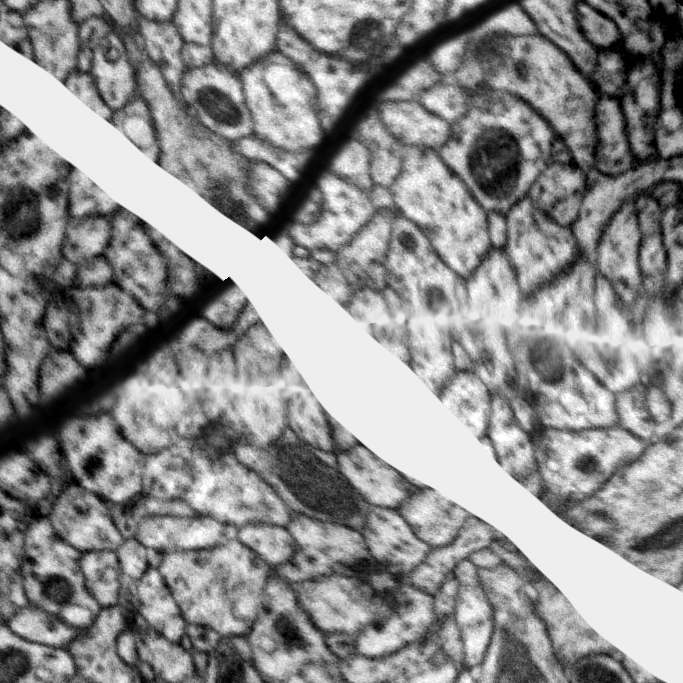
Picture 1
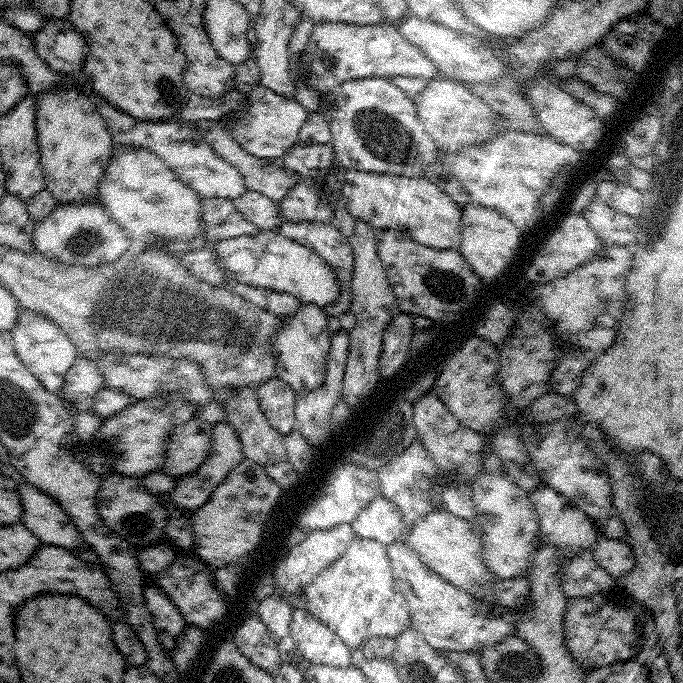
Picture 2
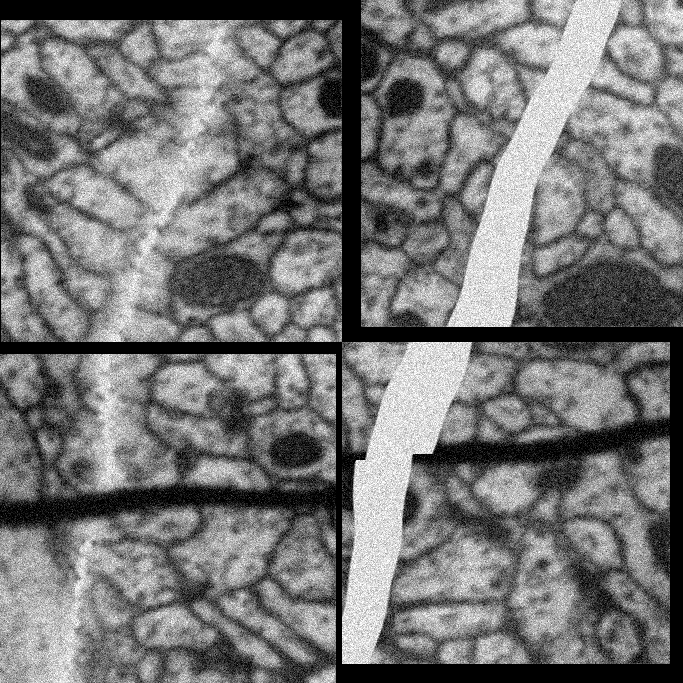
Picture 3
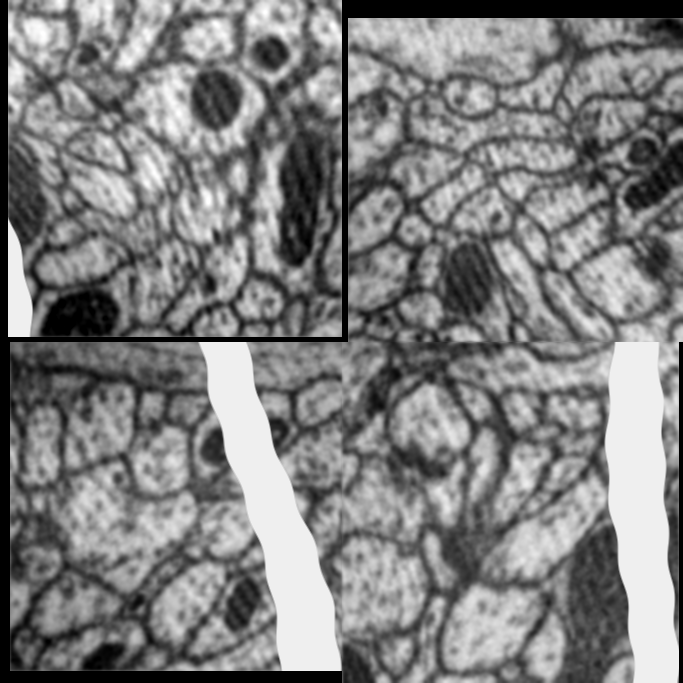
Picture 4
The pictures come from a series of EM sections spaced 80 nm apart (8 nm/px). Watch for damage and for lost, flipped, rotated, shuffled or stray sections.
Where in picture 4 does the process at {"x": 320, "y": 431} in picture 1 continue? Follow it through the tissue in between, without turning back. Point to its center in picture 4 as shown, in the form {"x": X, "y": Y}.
{"x": 422, "y": 308}

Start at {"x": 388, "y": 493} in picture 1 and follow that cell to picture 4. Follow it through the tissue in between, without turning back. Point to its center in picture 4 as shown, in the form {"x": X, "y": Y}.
{"x": 415, "y": 230}

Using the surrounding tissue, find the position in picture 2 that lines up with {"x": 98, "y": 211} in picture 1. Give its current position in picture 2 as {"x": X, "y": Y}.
{"x": 65, "y": 366}

